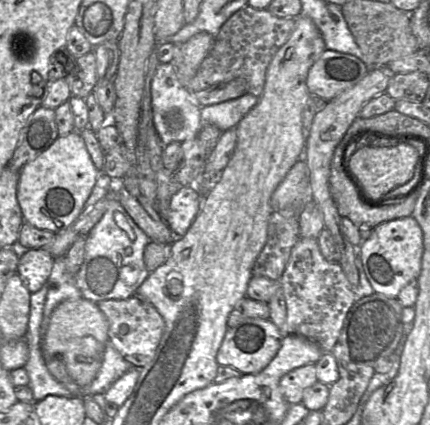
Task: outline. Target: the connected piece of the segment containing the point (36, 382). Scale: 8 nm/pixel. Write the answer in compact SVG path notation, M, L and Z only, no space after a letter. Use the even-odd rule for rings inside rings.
M34 342L27 343L29 356L23 368L28 374L28 387L33 392L34 401L39 402L47 396L75 397L50 374L45 365L40 346L34 346Z

